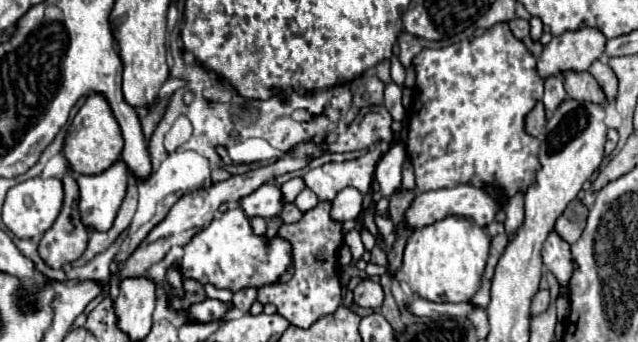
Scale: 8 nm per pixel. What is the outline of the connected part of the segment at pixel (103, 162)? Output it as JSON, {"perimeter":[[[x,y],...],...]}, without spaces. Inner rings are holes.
{"perimeter":[[[102,93],[90,95],[86,99],[86,103],[80,107],[80,111],[76,113],[76,117],[68,129],[68,135],[66,135],[64,153],[66,153],[70,169],[74,173],[86,173],[86,175],[102,173],[114,161],[118,161],[122,149],[124,149],[124,139],[120,133],[120,125],[116,121],[106,97]]]}

